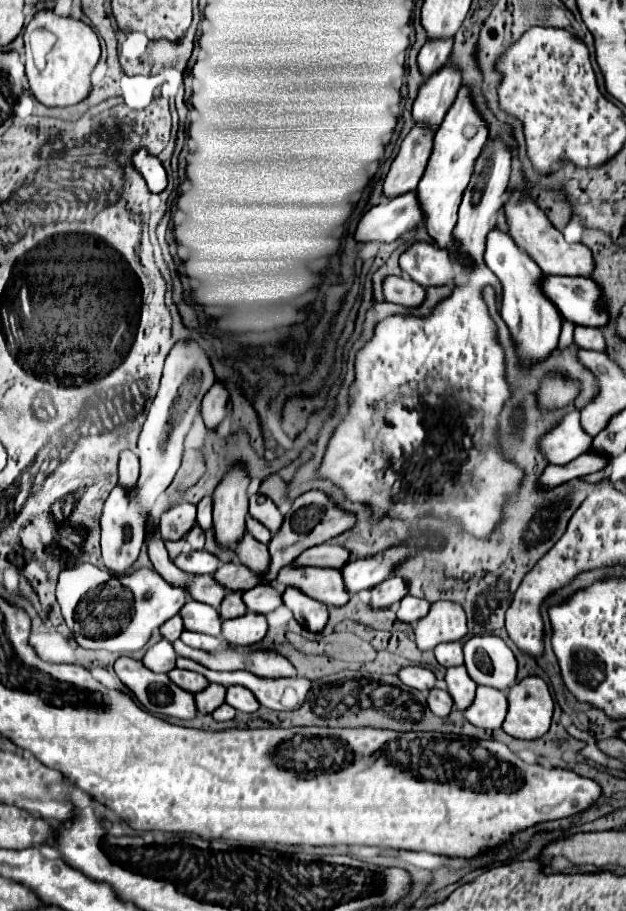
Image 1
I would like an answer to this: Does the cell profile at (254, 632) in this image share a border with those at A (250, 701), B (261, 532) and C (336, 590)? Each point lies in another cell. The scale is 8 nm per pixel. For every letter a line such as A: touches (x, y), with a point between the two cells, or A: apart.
A: apart
B: apart
C: apart

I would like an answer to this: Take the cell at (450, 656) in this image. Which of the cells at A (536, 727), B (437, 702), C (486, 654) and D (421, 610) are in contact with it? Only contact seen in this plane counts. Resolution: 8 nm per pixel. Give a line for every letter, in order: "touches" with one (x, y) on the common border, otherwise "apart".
A: apart
B: apart
C: touches (462, 653)
D: apart

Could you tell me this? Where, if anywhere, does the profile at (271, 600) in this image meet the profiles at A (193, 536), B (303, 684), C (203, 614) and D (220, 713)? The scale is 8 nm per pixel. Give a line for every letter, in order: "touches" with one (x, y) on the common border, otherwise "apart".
A: apart
B: apart
C: apart
D: apart

